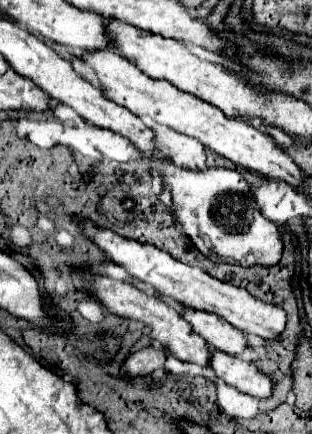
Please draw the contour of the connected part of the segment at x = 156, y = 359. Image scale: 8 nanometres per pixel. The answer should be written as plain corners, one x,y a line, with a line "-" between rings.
143,348
135,354
131,354
123,364
121,370
125,372
125,376
135,378
135,376
147,376
149,372
163,368
167,358
167,352
163,348

